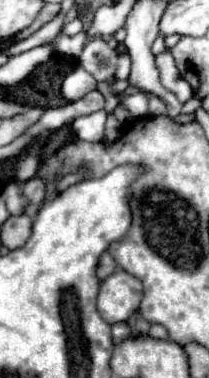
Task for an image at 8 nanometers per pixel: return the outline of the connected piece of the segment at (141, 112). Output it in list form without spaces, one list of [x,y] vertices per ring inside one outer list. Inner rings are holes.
[[[136,92],[136,94],[126,96],[122,104],[130,110],[134,118],[144,118],[148,114],[148,98],[150,98],[148,92]]]

